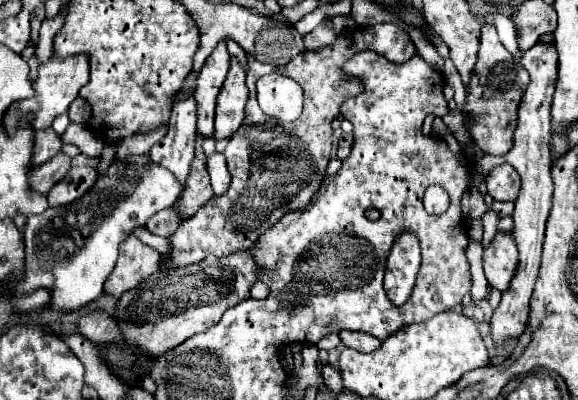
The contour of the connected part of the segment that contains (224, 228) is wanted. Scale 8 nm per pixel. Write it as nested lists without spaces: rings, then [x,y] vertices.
[[[380,23],[372,27],[362,27],[356,31],[342,33],[334,47],[316,53],[298,53],[290,63],[274,69],[294,81],[304,89],[304,113],[294,123],[282,123],[266,117],[256,101],[256,81],[270,73],[270,65],[260,63],[248,55],[248,77],[246,85],[250,89],[250,99],[246,105],[246,119],[242,127],[230,137],[224,151],[228,171],[232,175],[230,189],[222,197],[212,197],[198,213],[176,229],[170,237],[168,255],[162,257],[164,265],[184,267],[202,261],[206,255],[228,255],[236,249],[250,249],[252,243],[284,213],[300,209],[310,203],[320,183],[324,181],[326,165],[332,153],[332,127],[334,117],[340,115],[342,101],[362,93],[362,81],[346,77],[342,65],[360,51],[366,49],[398,49],[398,59],[408,61],[416,49],[406,31],[392,23]]]

